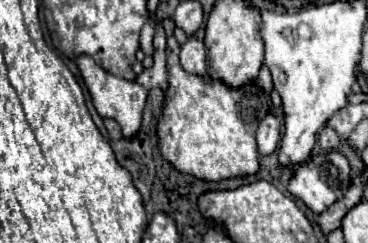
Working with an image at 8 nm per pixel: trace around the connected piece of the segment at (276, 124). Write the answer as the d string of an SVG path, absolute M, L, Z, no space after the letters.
M268 114L260 126L258 126L258 132L256 132L256 140L258 140L258 152L260 154L272 154L276 148L278 148L278 142L280 142L280 126L282 122Z

